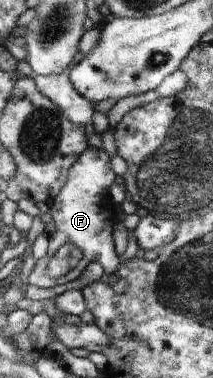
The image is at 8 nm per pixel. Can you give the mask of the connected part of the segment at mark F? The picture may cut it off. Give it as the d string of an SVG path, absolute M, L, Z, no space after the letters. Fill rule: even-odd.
M93 146L83 151L77 161L69 168L65 185L57 197L49 204L55 231L49 236L48 250L44 257L38 259L35 268L28 278L28 283L35 287L49 288L69 281L75 281L81 275L88 263L97 261L103 266L104 273L115 278L115 273L122 264L117 255L112 231L118 220L120 205L113 203L109 195L109 186L115 181L115 174L111 169L110 157L103 149ZM66 243L77 246L82 251L78 265L59 279L50 278L45 274L49 259Z

